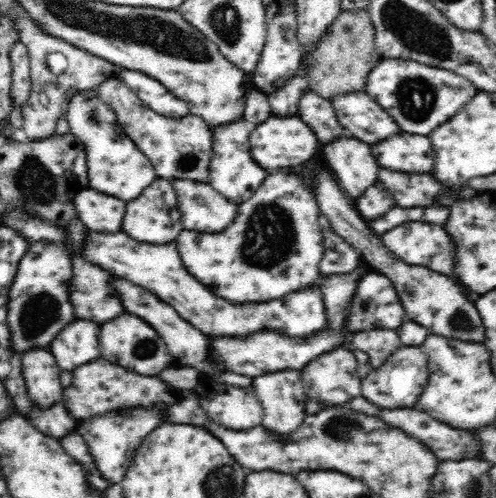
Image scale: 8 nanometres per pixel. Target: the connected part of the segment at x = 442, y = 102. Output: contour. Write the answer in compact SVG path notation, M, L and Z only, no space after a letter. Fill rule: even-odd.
M382 59L368 74L365 85L364 91L388 112L402 132L420 134L420 136L428 136L436 127L447 123L479 91L470 80L448 69L404 59Z

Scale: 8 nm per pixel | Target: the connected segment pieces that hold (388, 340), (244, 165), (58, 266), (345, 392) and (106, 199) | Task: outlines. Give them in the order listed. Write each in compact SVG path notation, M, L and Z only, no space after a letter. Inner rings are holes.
M372 329L353 333L350 341L357 350L368 354L370 360L368 363L372 364L372 368L382 366L388 360L388 356L394 354L396 348L403 346L394 329Z
M241 117L232 120L228 124L211 126L212 128L212 156L210 160L209 178L207 183L212 185L222 196L229 198L236 203L243 203L248 200L254 191L264 182L264 178L270 172L264 171L254 159L252 159L249 136L251 125Z
M42 242L29 246L18 265L15 280L6 306L10 343L19 353L48 348L48 344L73 321L74 307L70 303L69 289L72 279L72 255L62 244Z
M342 346L328 351L328 354L320 354L314 362L309 362L302 368L301 376L304 390L307 397L310 397L322 404L344 404L353 400L356 396L362 396L362 378L358 376L358 360L354 353ZM354 370L354 376L350 374Z
M88 186L78 192L76 198L77 218L90 231L110 232L122 231L122 220L126 212L126 204L113 196L90 189Z

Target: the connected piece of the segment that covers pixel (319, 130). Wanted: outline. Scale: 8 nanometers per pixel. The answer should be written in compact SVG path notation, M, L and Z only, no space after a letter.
M312 89L306 90L298 102L297 115L308 125L320 144L332 142L344 131L336 120L336 113L328 99L322 98Z

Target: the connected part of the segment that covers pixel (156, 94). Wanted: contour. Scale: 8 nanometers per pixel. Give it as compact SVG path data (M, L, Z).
M120 68L117 75L140 100L152 110L168 118L179 119L191 114L188 103L172 94L160 81L144 73Z

